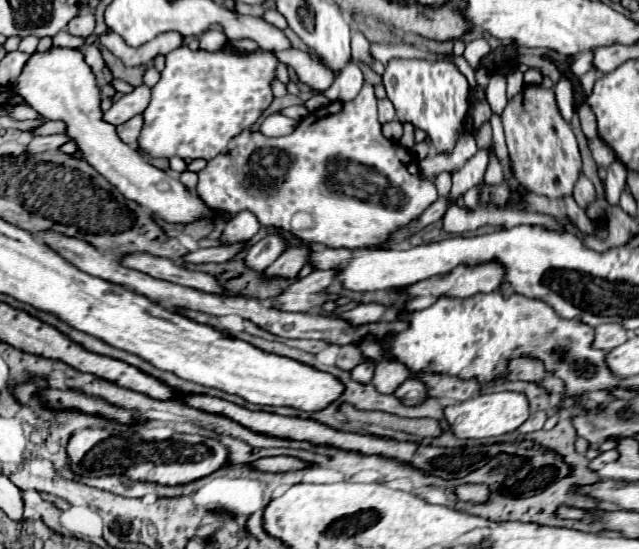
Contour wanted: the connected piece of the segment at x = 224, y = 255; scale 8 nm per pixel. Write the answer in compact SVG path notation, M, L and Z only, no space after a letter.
M243 243L227 245L227 247L211 247L211 249L197 249L183 255L185 263L225 263L229 261L237 251L241 251Z

